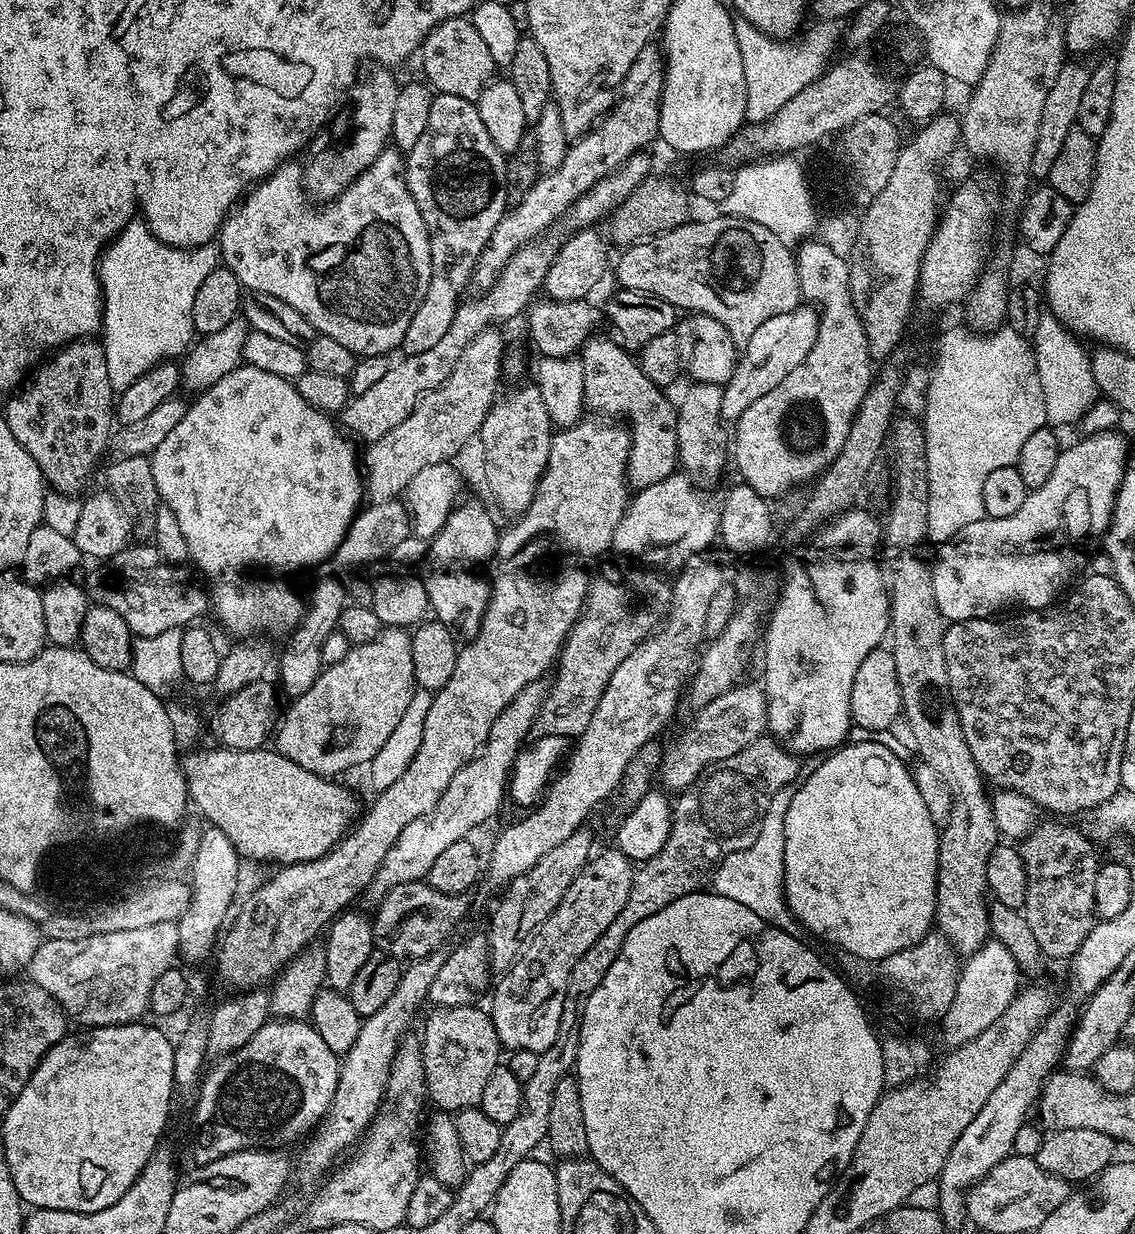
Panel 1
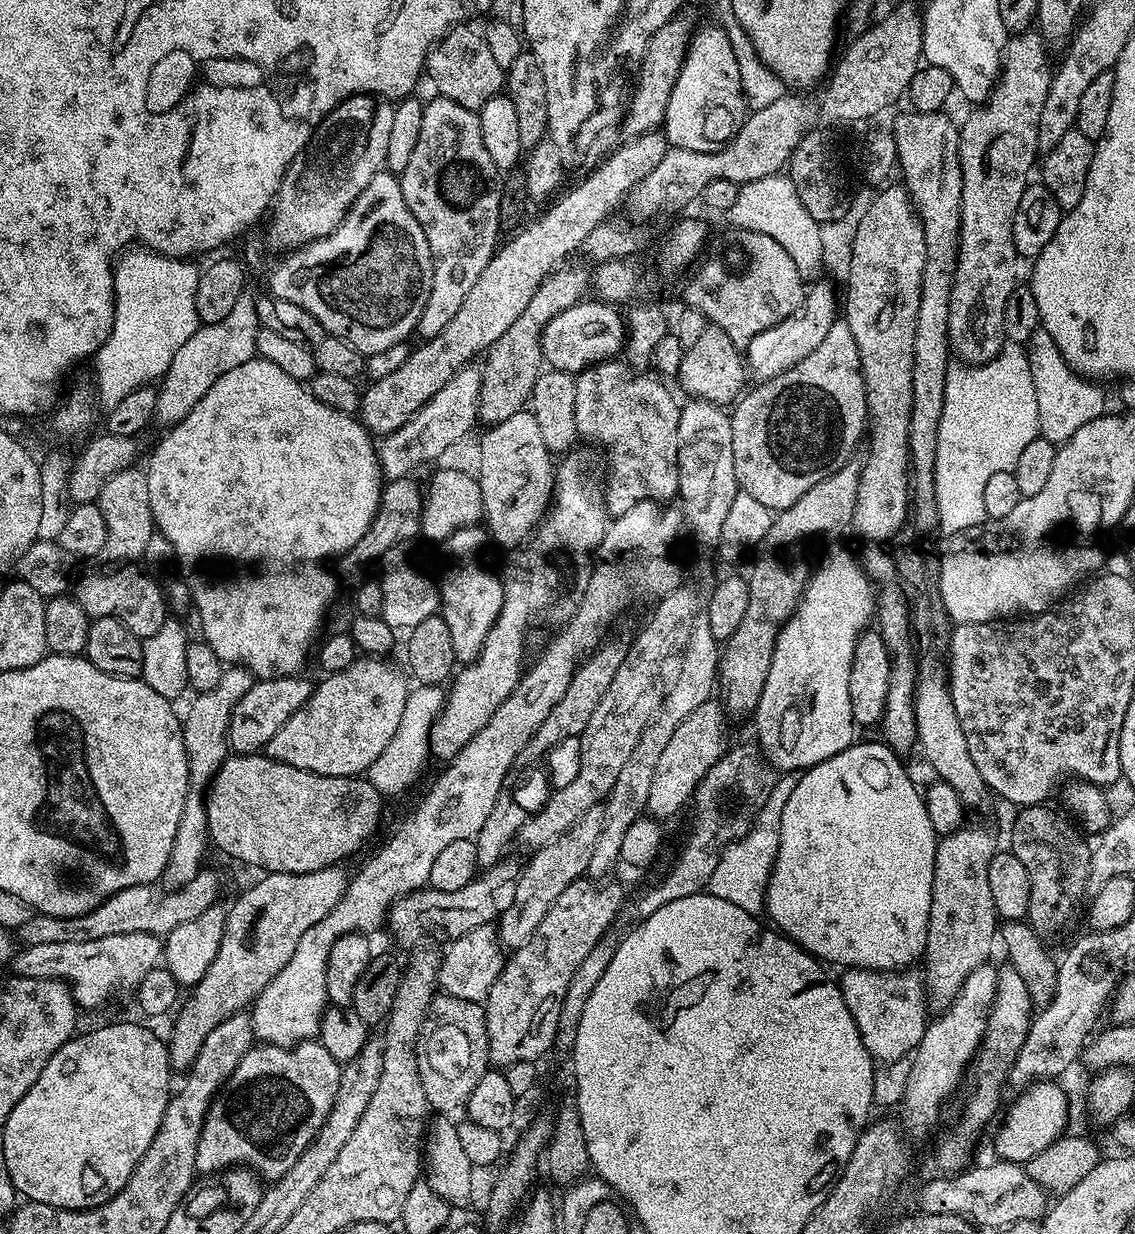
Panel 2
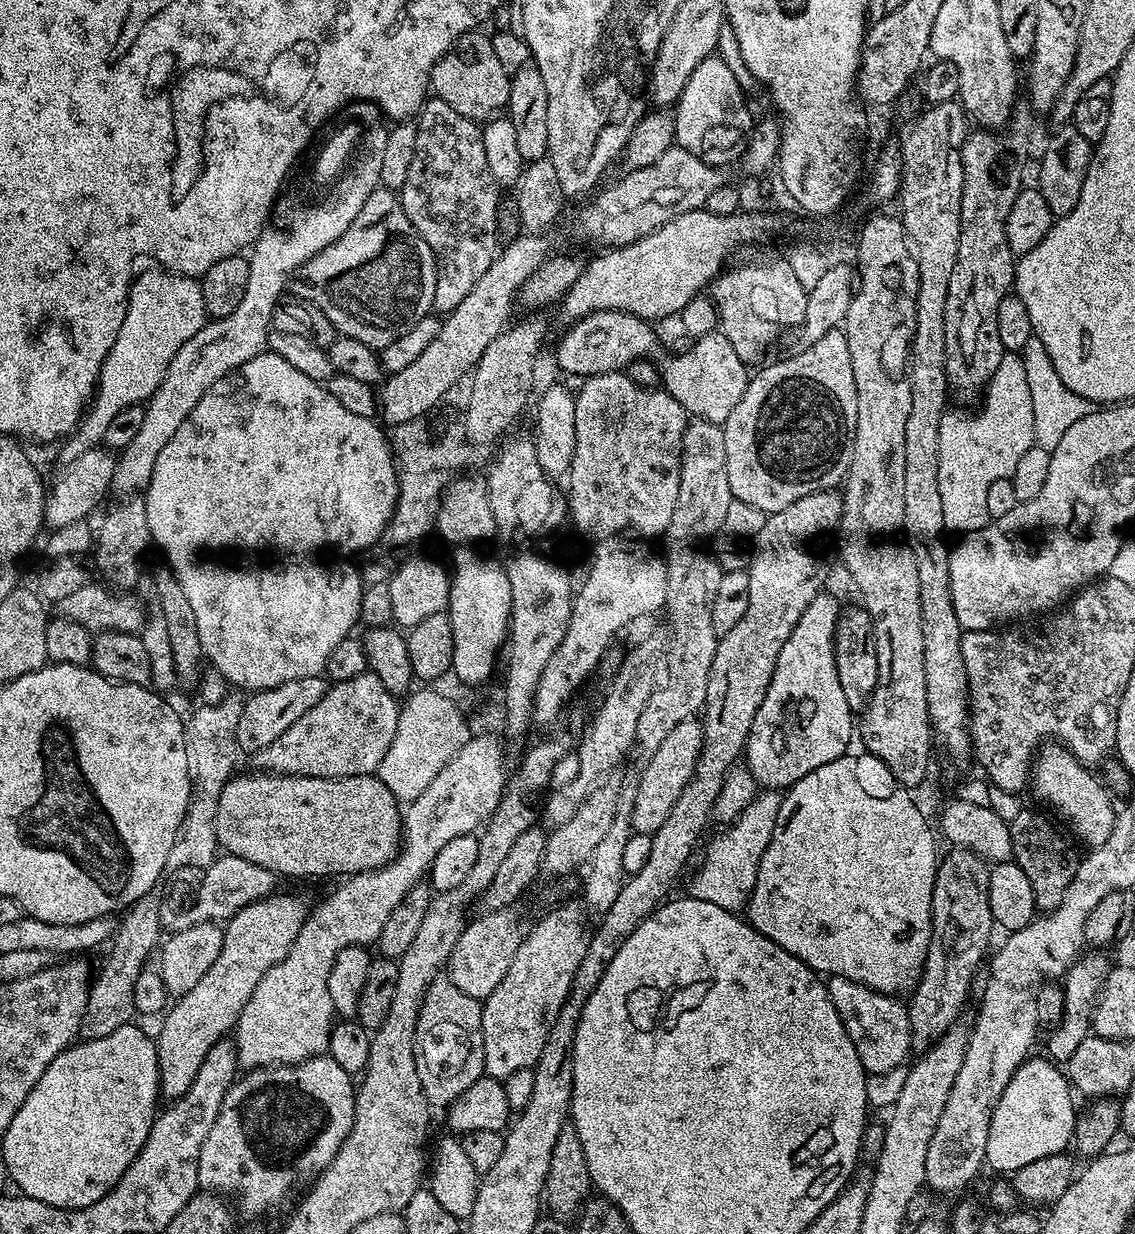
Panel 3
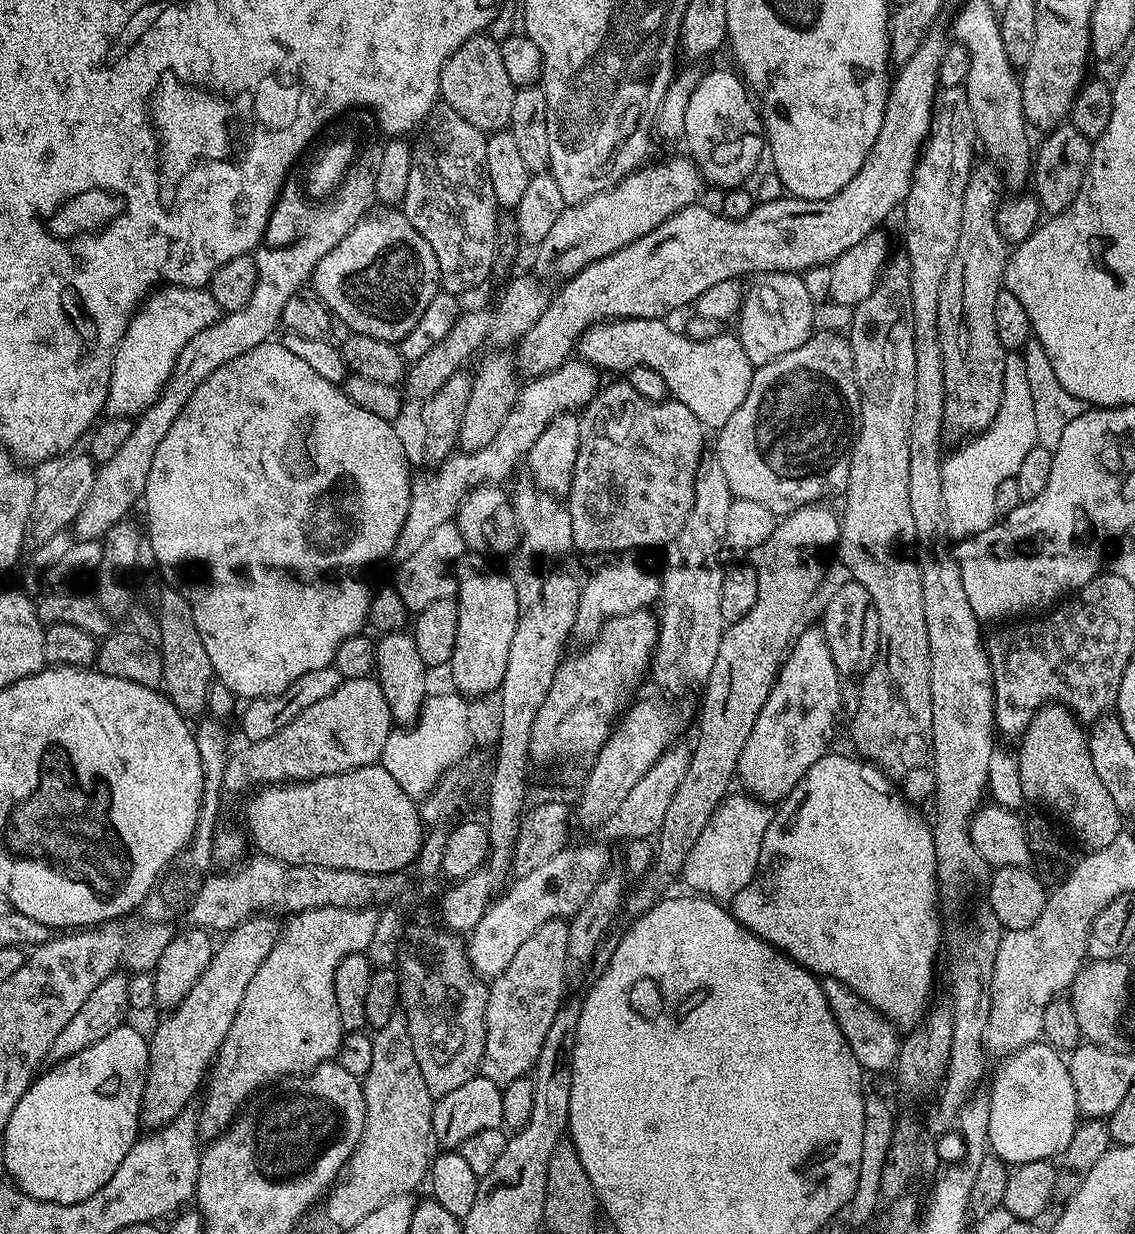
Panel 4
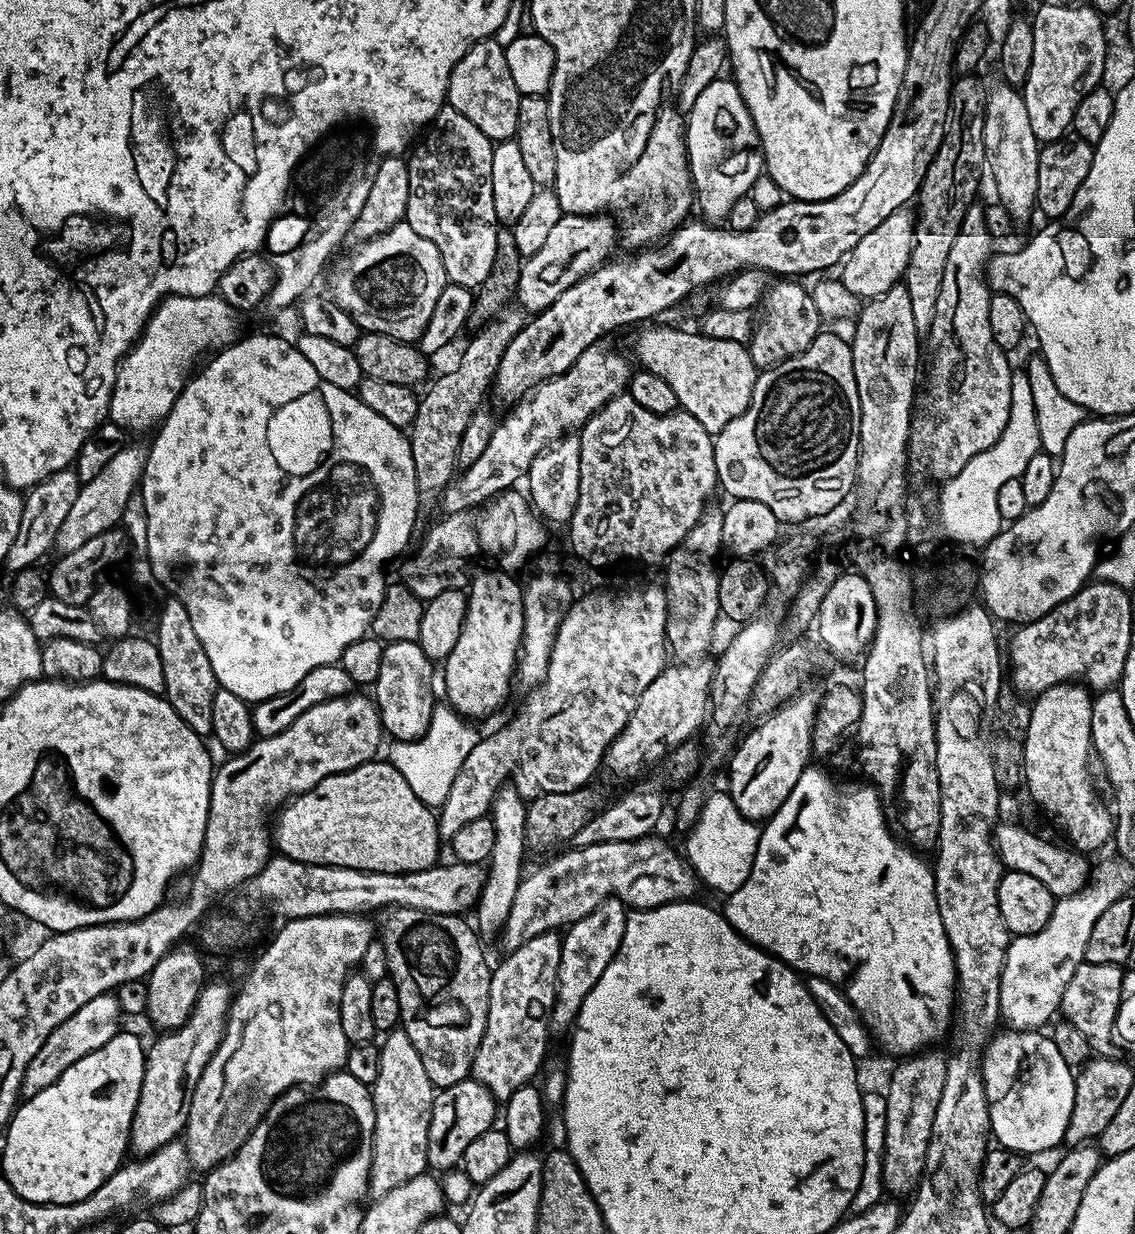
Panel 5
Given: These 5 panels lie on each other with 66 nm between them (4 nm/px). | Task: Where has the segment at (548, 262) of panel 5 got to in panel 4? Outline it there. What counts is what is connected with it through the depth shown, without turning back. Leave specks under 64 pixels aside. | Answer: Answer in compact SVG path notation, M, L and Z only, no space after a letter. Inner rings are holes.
M672 156L657 164L645 163L624 177L615 188L608 188L602 194L594 194L580 204L565 206L562 214L558 214L554 221L550 234L546 234L546 238L542 238L535 249L535 275L549 281L566 281L586 266L650 234L650 230L666 222L669 216L697 203L701 199L700 191L706 188L706 181L695 160L684 156Z

